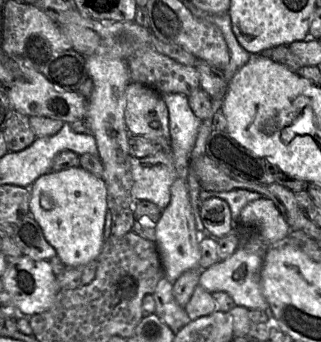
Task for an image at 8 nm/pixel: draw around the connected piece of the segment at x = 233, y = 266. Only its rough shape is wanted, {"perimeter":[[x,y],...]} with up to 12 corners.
{"perimeter":[[239,247],[201,270],[199,285],[269,316],[263,258]]}

